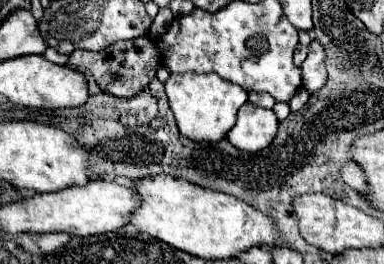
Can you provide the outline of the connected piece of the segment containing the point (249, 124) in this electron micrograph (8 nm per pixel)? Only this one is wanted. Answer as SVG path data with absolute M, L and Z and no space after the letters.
M245 103L237 113L237 123L227 133L227 139L241 151L257 153L275 139L277 123L279 119L271 109Z

